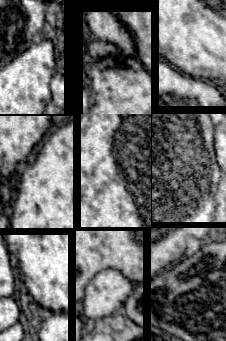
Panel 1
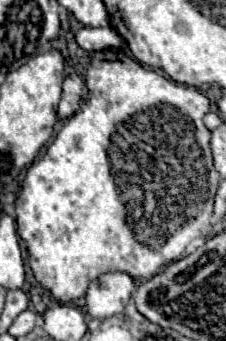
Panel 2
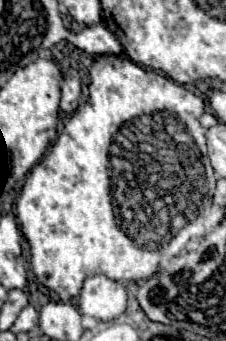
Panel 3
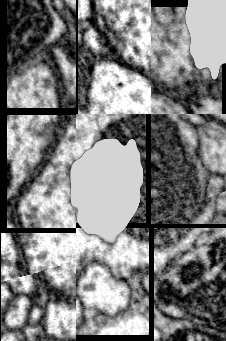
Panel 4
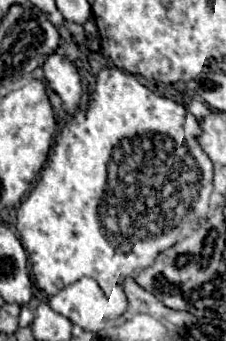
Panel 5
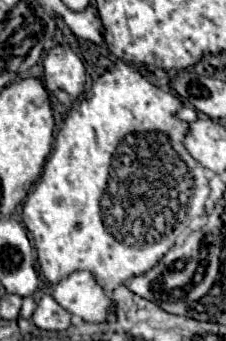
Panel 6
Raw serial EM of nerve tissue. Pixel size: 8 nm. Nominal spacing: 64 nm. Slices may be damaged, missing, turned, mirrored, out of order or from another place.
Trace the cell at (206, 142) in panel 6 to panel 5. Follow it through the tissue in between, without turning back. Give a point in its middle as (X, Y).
(221, 139)

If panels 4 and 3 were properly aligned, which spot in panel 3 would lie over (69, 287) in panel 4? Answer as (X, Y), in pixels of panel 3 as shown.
(63, 284)

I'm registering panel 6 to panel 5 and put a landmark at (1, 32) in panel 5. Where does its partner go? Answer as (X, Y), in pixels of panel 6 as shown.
(4, 23)

